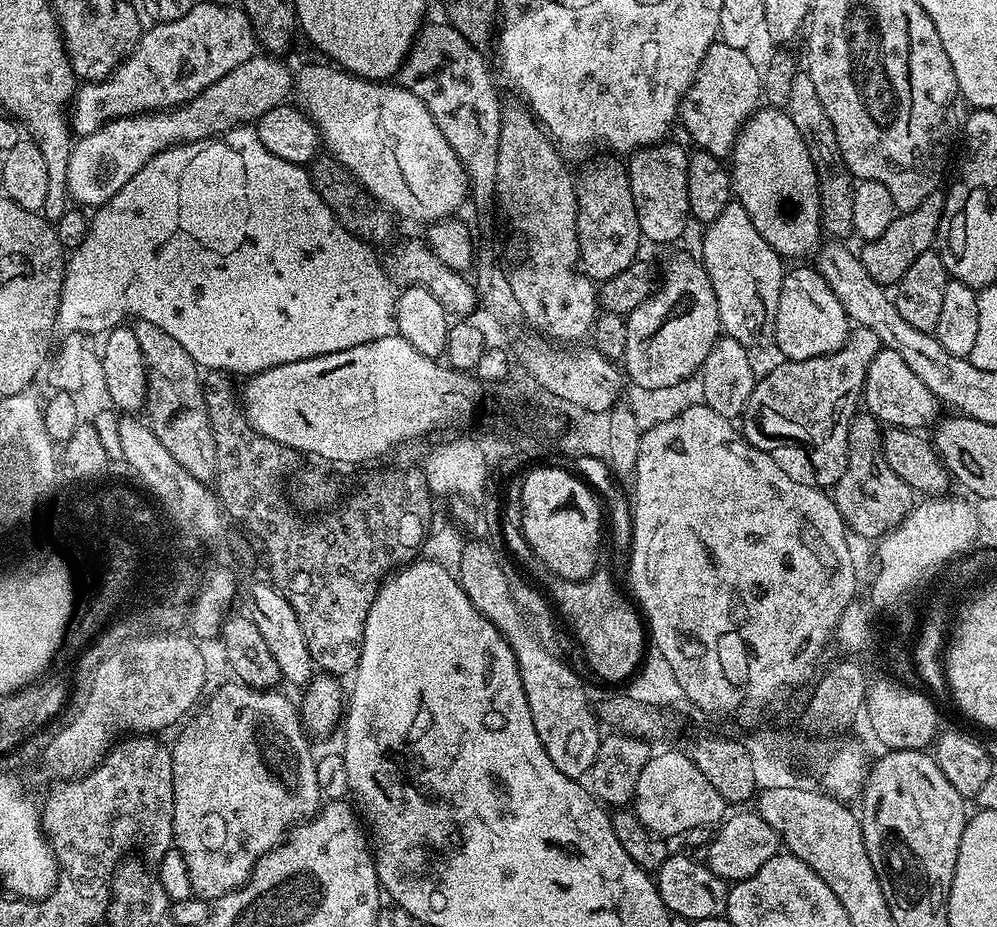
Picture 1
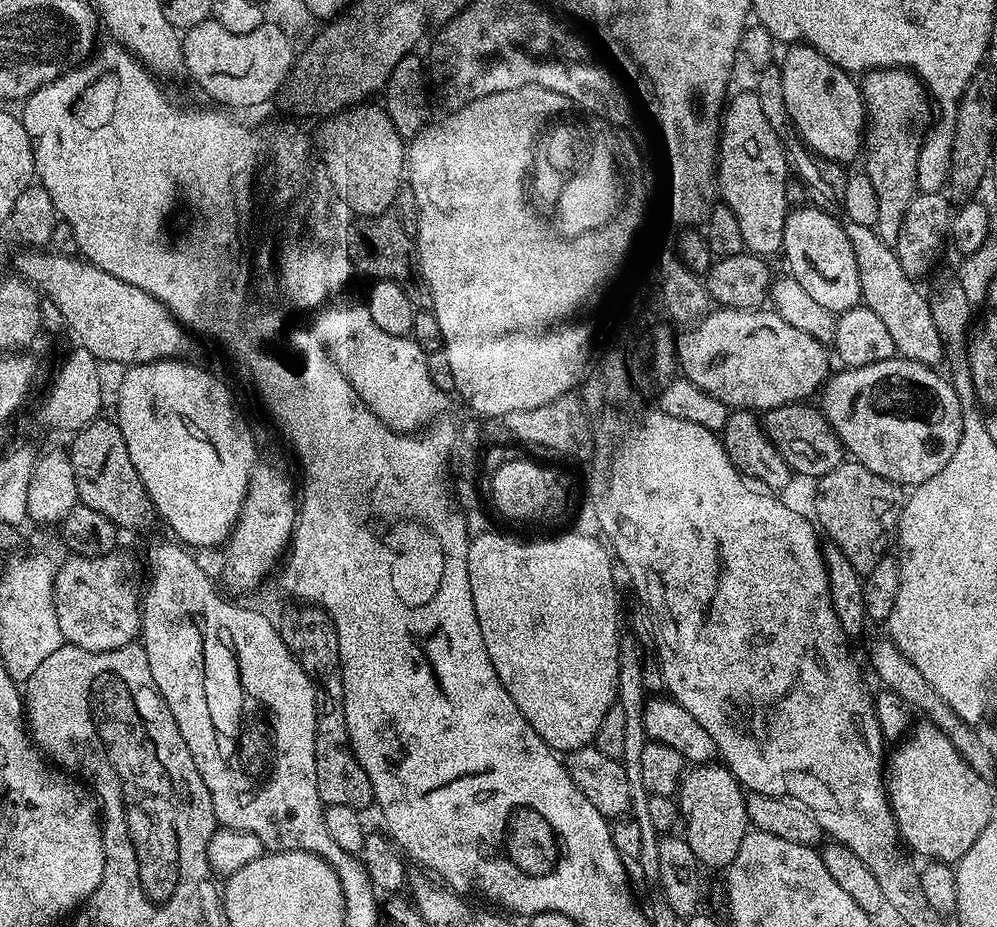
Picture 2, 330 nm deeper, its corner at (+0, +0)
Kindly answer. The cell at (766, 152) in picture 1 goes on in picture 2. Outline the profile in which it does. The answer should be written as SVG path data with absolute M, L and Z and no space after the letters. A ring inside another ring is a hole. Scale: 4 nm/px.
M796 206L786 218L782 256L788 259L787 271L818 302L834 314L857 307L861 303L860 274L854 250L850 246L847 227L836 221L831 212L819 206Z

